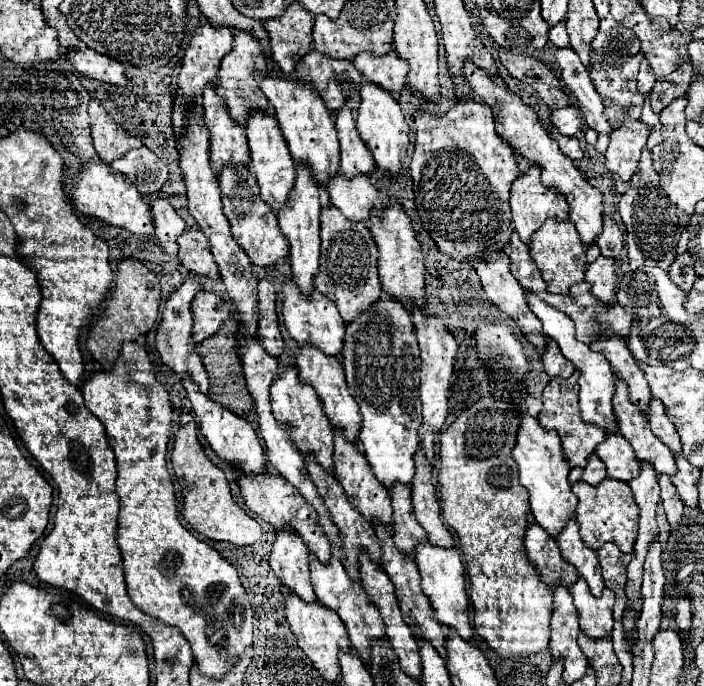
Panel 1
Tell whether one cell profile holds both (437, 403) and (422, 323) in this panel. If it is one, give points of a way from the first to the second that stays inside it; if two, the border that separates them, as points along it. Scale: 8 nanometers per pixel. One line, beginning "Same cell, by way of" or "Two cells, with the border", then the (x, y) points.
Same cell, by way of (435, 385), (435, 369)

